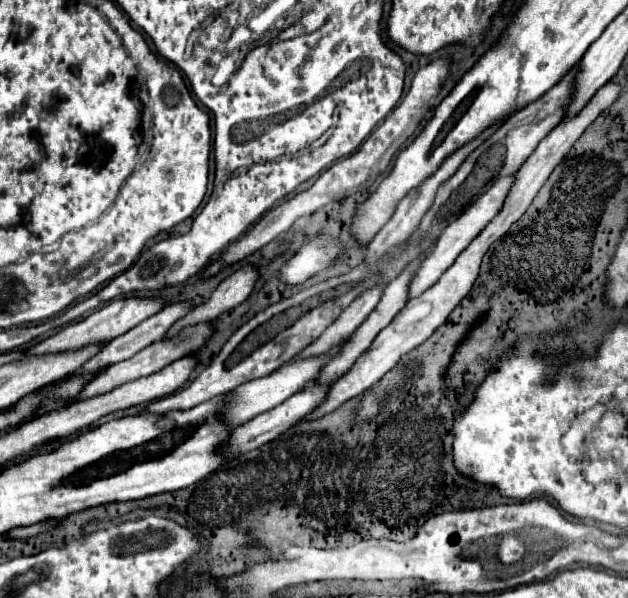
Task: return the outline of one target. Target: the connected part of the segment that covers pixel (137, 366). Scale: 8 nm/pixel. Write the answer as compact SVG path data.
M206 323L206 325L194 325L192 329L186 329L180 339L156 341L154 345L150 345L150 347L142 349L140 353L136 353L134 357L106 367L102 373L98 373L98 377L94 377L94 381L92 381L90 385L86 385L86 389L82 391L82 395L78 393L78 399L90 399L90 397L96 397L96 395L104 395L104 393L108 393L108 391L114 391L114 389L116 389L118 385L122 385L122 383L130 383L130 381L136 381L136 379L140 379L140 377L152 375L152 373L160 371L164 365L168 365L168 363L172 363L172 361L176 361L176 359L182 359L186 353L198 349L210 335L212 335L212 325Z

